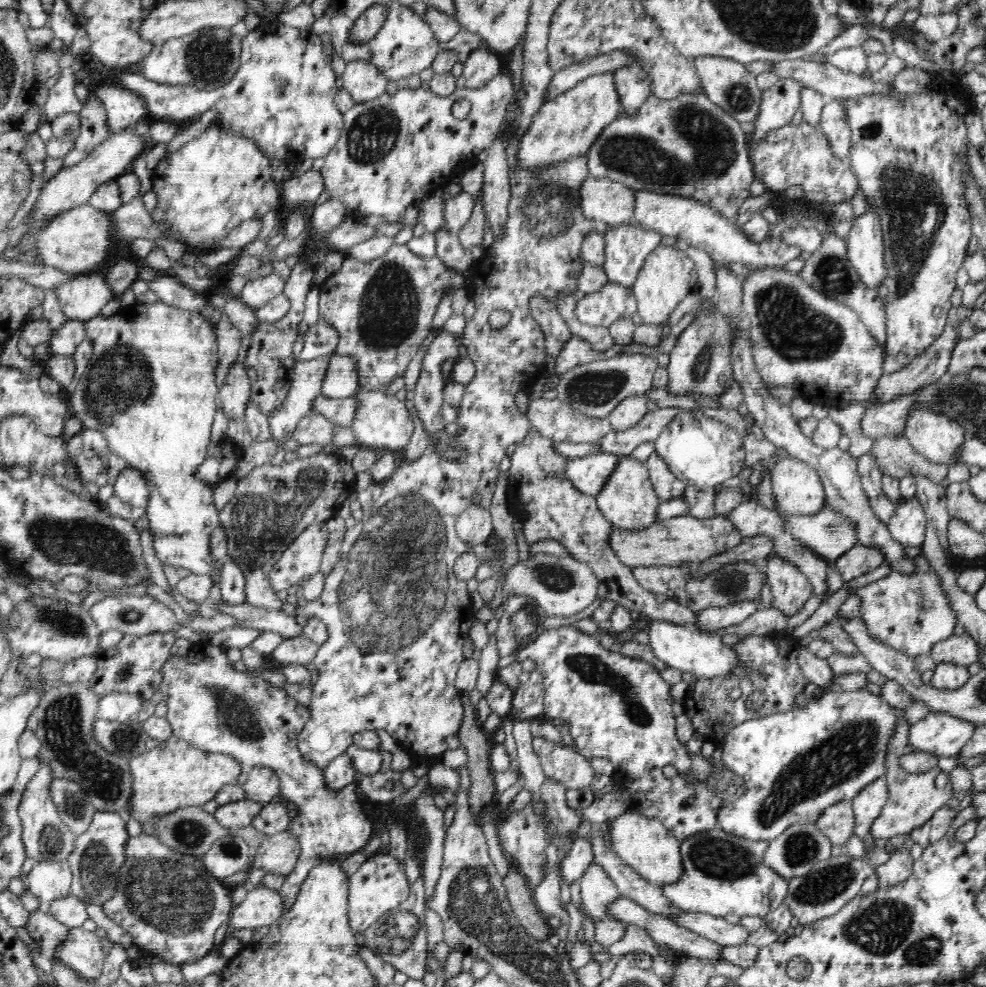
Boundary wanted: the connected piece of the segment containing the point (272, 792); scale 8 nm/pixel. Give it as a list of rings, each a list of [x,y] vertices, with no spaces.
[[[268,767],[248,768],[248,778],[243,784],[246,797],[264,806],[274,800],[279,792],[279,778],[276,771]]]

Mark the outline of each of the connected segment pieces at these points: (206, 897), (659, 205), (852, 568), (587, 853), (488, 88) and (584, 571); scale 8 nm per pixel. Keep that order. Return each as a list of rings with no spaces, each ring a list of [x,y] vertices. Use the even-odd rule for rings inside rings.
[[[140,833],[138,836],[128,837],[126,840],[126,852],[125,859],[122,866],[119,868],[117,874],[117,880],[120,882],[115,888],[113,897],[108,899],[104,904],[101,904],[104,914],[116,922],[116,924],[122,926],[123,930],[131,934],[133,938],[133,944],[136,945],[146,956],[158,956],[165,962],[170,964],[190,964],[197,961],[203,956],[210,955],[210,950],[214,948],[214,941],[216,940],[216,930],[220,928],[222,924],[228,924],[231,912],[233,909],[230,896],[230,887],[222,883],[221,880],[213,877],[201,864],[199,857],[193,857],[172,851],[172,848],[160,843],[160,840],[155,835]]]
[[[640,190],[634,191],[634,197],[634,222],[644,229],[660,233],[661,236],[684,238],[691,246],[707,252],[713,261],[740,262],[754,269],[781,268],[790,260],[798,258],[802,252],[798,246],[787,244],[781,237],[766,237],[756,243],[744,233],[744,229],[736,227],[726,216],[694,199]]]
[[[855,545],[836,560],[836,570],[844,582],[873,572],[885,561],[885,555],[878,548]]]
[[[579,836],[560,864],[560,879],[569,886],[574,881],[578,882],[584,871],[593,863],[593,858],[594,850],[591,840]]]
[[[504,68],[483,88],[472,89],[465,87],[462,90],[456,89],[451,96],[438,96],[434,92],[431,92],[430,89],[424,90],[424,88],[398,88],[398,91],[394,92],[394,94],[384,93],[382,96],[378,96],[376,100],[355,104],[353,108],[343,113],[344,126],[341,130],[341,136],[336,147],[332,148],[332,151],[325,157],[324,166],[321,168],[321,175],[324,179],[324,190],[329,192],[330,198],[338,198],[342,202],[342,205],[346,207],[347,211],[356,210],[356,212],[359,212],[360,215],[365,217],[374,214],[380,218],[384,218],[388,224],[399,224],[408,206],[417,204],[420,200],[428,197],[432,190],[446,188],[452,178],[461,176],[472,163],[482,158],[490,150],[498,136],[498,132],[500,132],[502,124],[504,124],[507,107],[514,94],[513,78],[511,78],[508,70]],[[460,99],[467,99],[472,105],[472,109],[465,120],[457,120],[451,111],[453,104]]]
[[[543,553],[530,554],[526,561],[513,565],[506,572],[504,583],[509,594],[532,598],[548,617],[570,617],[586,610],[598,597],[599,590],[598,578],[588,564],[573,557],[557,558]]]

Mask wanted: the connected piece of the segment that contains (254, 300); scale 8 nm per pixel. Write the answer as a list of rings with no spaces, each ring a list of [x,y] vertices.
[[[272,273],[247,281],[238,297],[240,301],[255,310],[282,294],[285,286],[286,281],[278,274]]]

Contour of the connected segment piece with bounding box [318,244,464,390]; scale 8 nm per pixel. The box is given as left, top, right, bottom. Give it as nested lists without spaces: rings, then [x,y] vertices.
[[[407,244],[392,245],[384,256],[371,261],[359,261],[346,256],[342,268],[329,275],[318,286],[319,315],[318,320],[328,323],[336,329],[338,344],[334,355],[352,356],[357,359],[358,386],[368,390],[386,388],[396,376],[402,376],[418,354],[422,342],[433,328],[436,308],[442,300],[444,292],[456,292],[464,286],[463,271],[450,269],[436,255],[421,257],[412,252]]]

